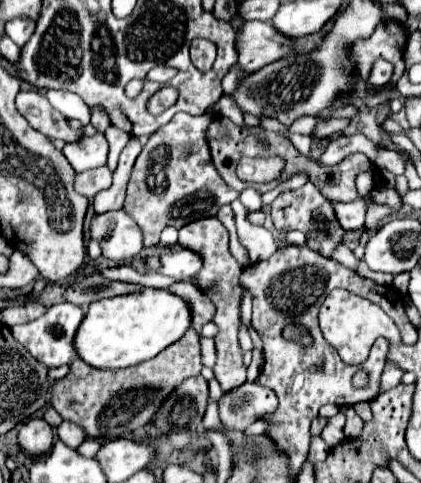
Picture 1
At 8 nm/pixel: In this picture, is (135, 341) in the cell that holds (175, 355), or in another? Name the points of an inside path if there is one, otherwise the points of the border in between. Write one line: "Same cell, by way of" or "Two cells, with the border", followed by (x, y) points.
Two cells, with the border (127, 368), (153, 360), (158, 354), (162, 354), (167, 347), (170, 347), (175, 341), (182, 338), (187, 330)

